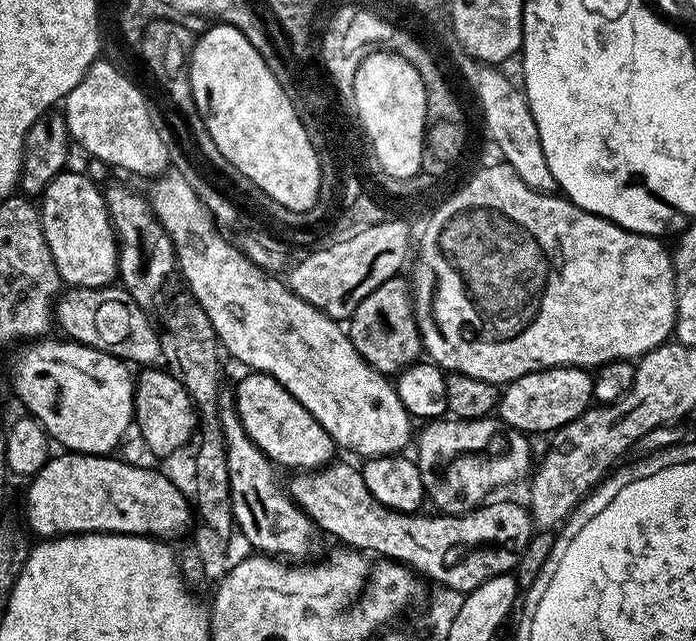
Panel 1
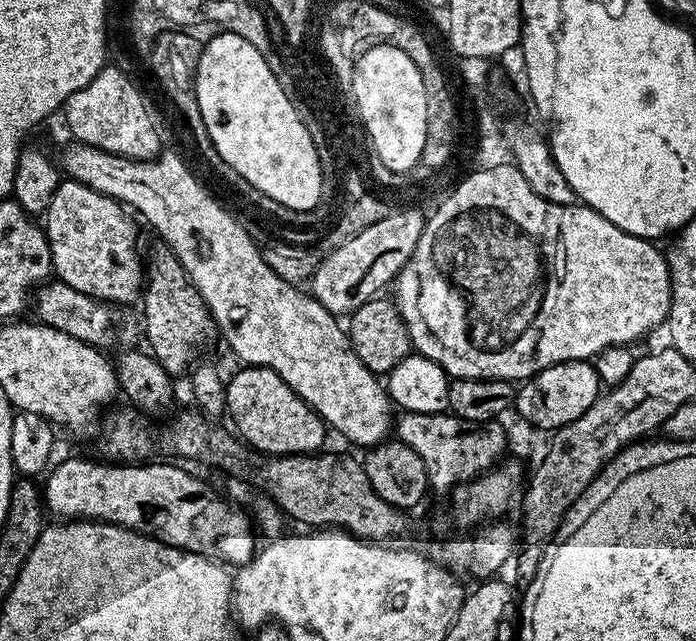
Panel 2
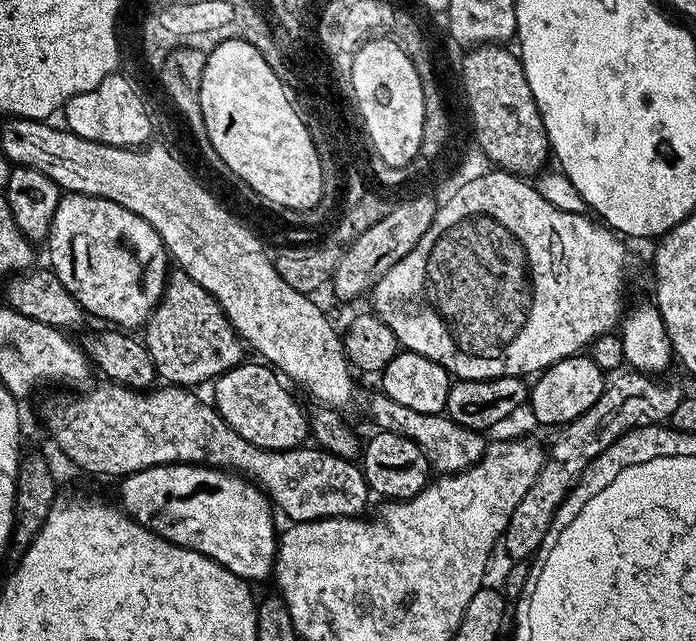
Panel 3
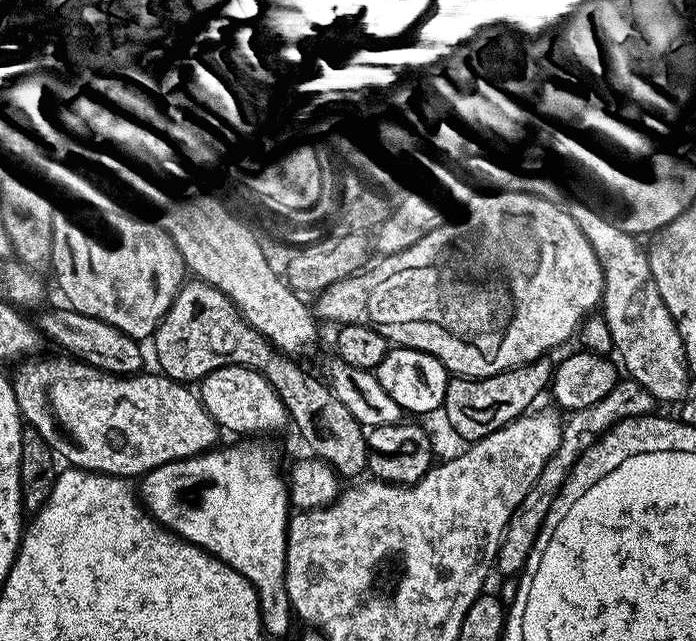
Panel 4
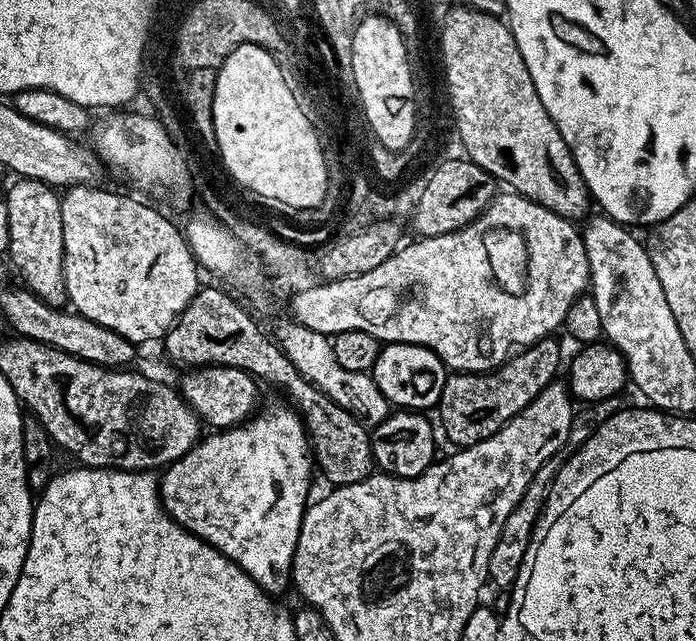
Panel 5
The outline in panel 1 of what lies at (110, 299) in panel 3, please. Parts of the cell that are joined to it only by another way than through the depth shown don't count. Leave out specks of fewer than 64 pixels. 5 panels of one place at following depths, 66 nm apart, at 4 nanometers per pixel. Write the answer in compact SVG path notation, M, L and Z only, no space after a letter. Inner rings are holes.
M59 172L54 182L45 186L38 204L40 221L63 283L74 288L107 288L117 279L120 267L116 230L101 185L80 172Z

